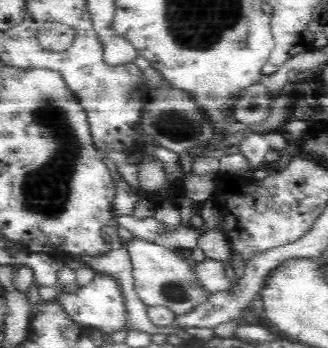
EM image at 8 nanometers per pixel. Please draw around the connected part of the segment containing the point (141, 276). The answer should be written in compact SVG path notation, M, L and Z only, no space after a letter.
M129 236L128 252L133 266L134 291L140 296L142 304L149 307L165 307L175 315L180 315L190 313L214 300L215 291L203 286L192 261L181 257L177 251L150 239Z

